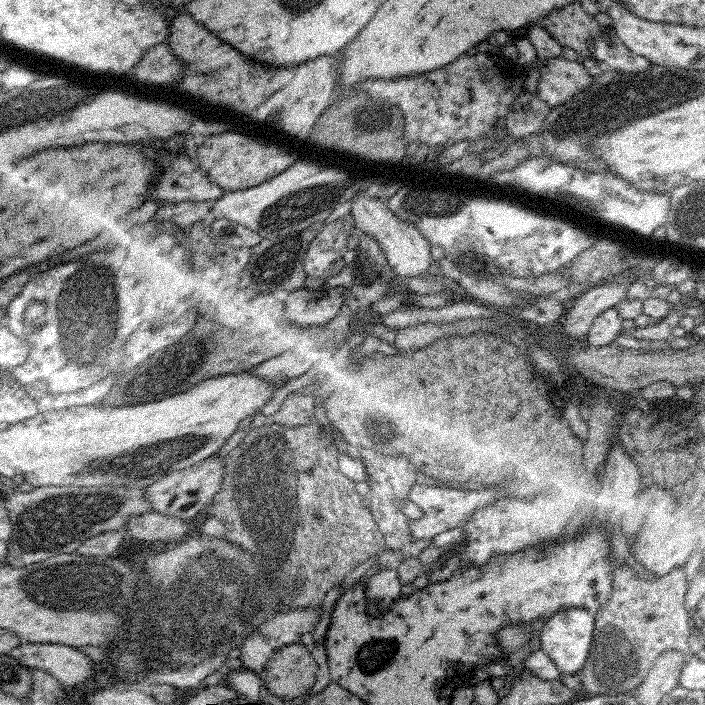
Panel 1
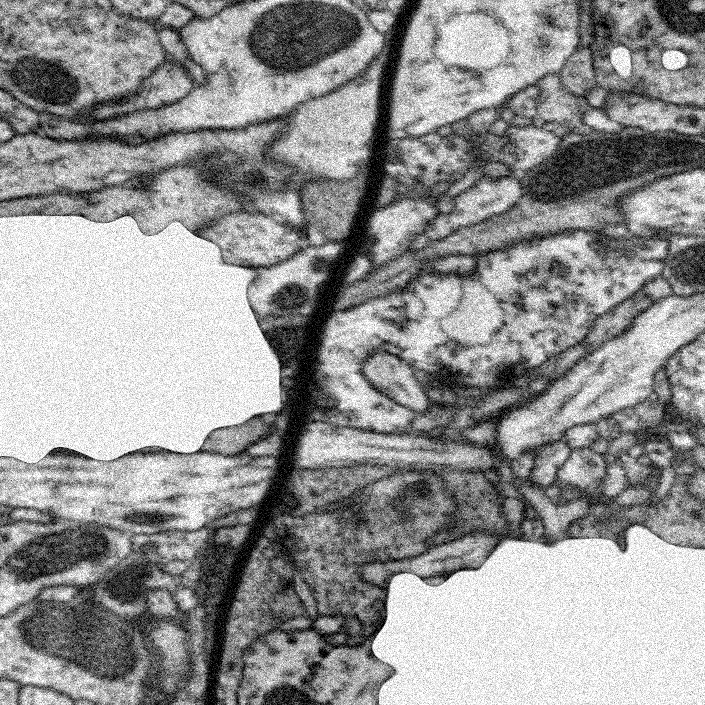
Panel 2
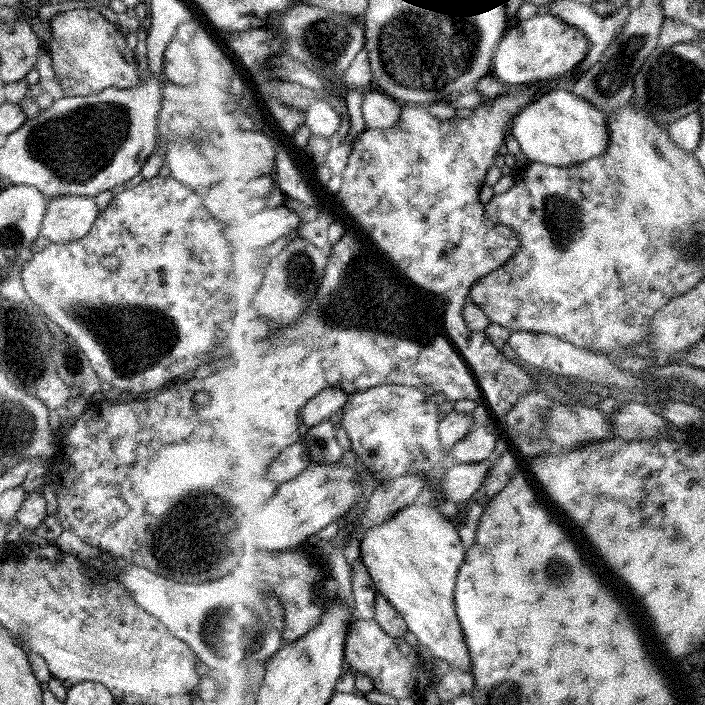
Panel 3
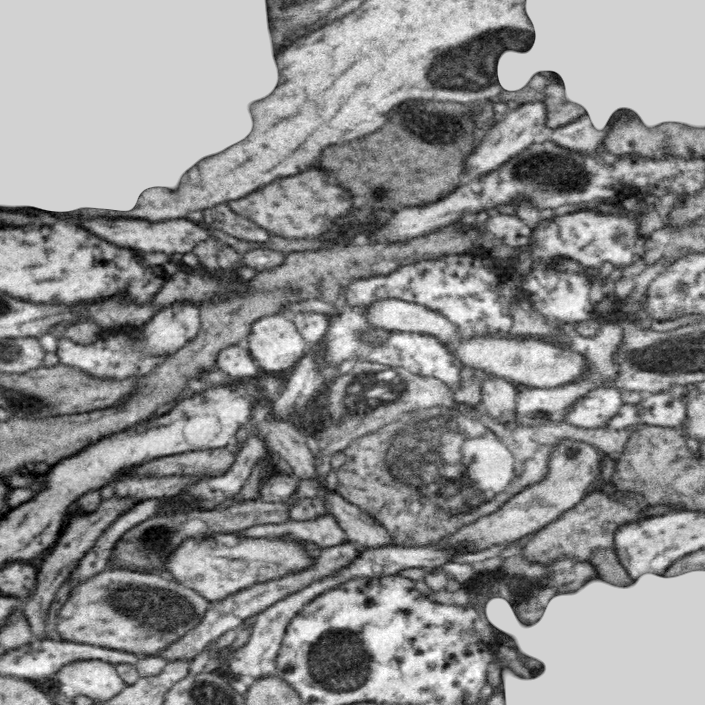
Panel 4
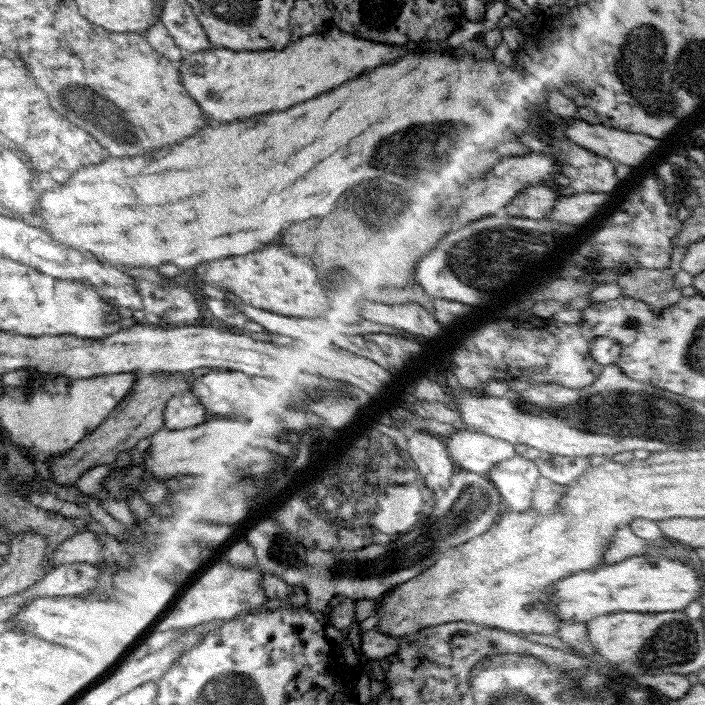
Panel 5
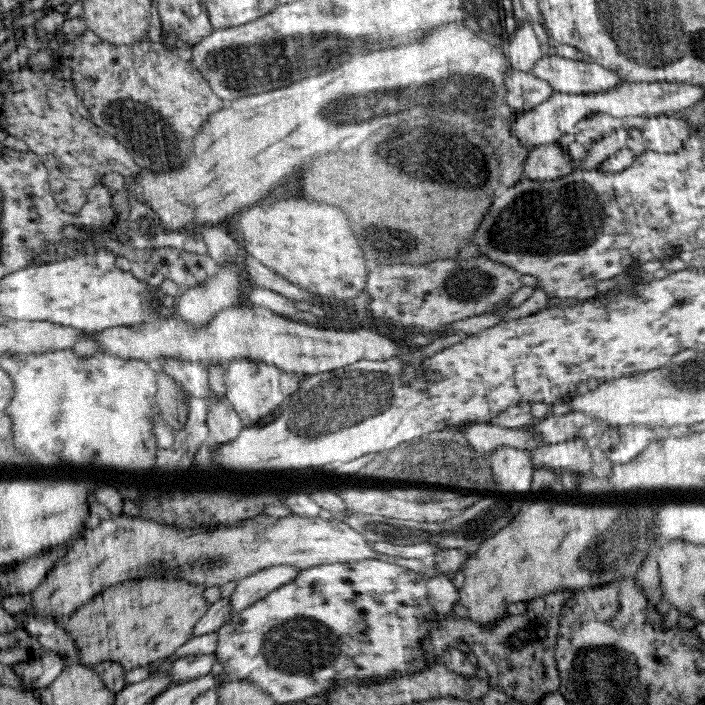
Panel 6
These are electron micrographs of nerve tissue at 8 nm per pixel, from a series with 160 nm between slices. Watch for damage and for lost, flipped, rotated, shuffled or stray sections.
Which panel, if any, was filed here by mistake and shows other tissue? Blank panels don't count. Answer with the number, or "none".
3

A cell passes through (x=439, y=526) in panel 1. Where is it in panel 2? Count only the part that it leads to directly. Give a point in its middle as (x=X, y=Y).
(x=473, y=551)

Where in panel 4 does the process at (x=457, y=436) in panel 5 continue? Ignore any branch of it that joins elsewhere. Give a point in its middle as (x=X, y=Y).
(x=595, y=410)

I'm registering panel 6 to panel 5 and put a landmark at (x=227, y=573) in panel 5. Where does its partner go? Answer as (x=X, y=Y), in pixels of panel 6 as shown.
(x=297, y=531)

